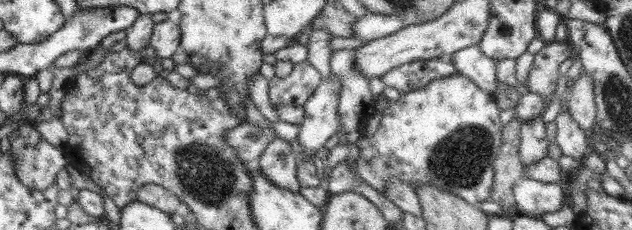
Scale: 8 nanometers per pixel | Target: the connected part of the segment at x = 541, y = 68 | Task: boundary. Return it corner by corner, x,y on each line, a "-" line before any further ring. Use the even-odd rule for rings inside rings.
549,42
535,55
533,65
524,84
524,90
544,95
555,96
559,65
570,58
571,45
568,42

